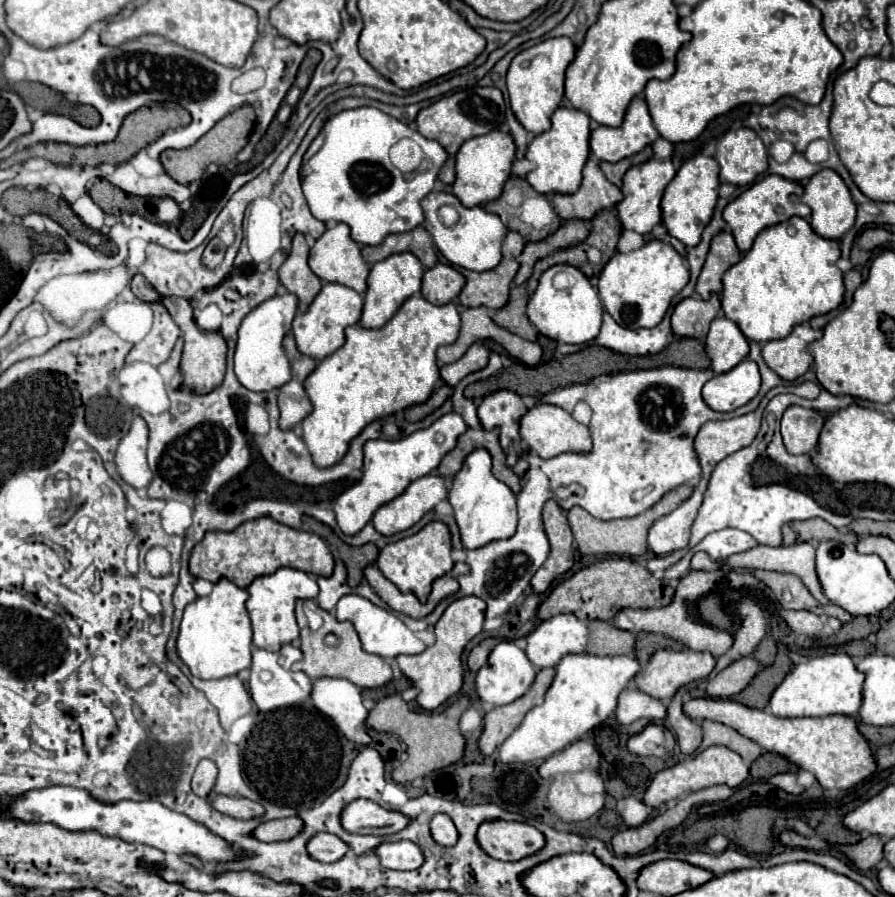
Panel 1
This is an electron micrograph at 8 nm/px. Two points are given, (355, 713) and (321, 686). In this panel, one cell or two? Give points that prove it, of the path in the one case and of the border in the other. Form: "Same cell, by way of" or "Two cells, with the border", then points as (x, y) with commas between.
Same cell, by way of (340, 699)

